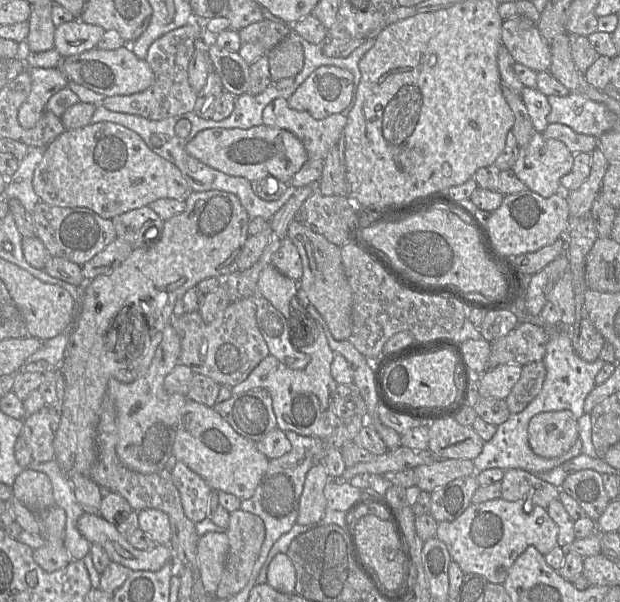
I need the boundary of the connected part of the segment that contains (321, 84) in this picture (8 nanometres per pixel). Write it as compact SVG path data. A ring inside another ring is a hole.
M333 65L315 69L287 100L292 109L305 111L315 119L341 113L351 101L353 74Z

